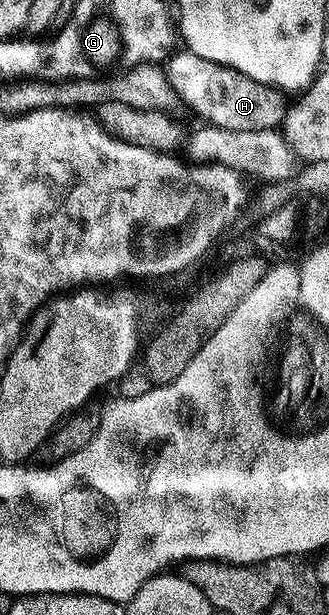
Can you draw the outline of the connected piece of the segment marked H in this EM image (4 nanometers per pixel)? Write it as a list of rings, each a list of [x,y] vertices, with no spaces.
[[[186,51],[176,53],[172,54],[171,62],[173,61],[178,73],[174,72],[170,76],[169,82],[182,102],[188,99],[189,93],[185,93],[185,89],[181,89],[181,85],[189,85],[189,89],[193,89],[193,85],[197,85],[197,89],[201,89],[201,85],[209,85],[209,89],[213,89],[213,93],[209,93],[209,97],[213,97],[213,105],[217,105],[217,109],[221,109],[221,117],[211,118],[208,124],[229,129],[232,132],[259,131],[280,126],[279,123],[282,124],[285,121],[286,94],[276,85],[264,85],[239,71],[229,69],[226,65],[220,65],[211,59],[203,59],[193,53]]]

